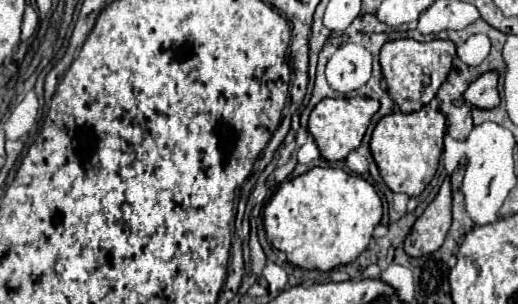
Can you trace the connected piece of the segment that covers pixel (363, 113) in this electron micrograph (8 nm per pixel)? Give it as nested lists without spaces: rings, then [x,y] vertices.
[[[351,97],[351,99],[323,99],[309,117],[309,133],[315,137],[315,143],[321,155],[327,161],[341,161],[351,151],[361,145],[361,139],[371,123],[371,117],[379,111],[379,101],[369,97]]]

